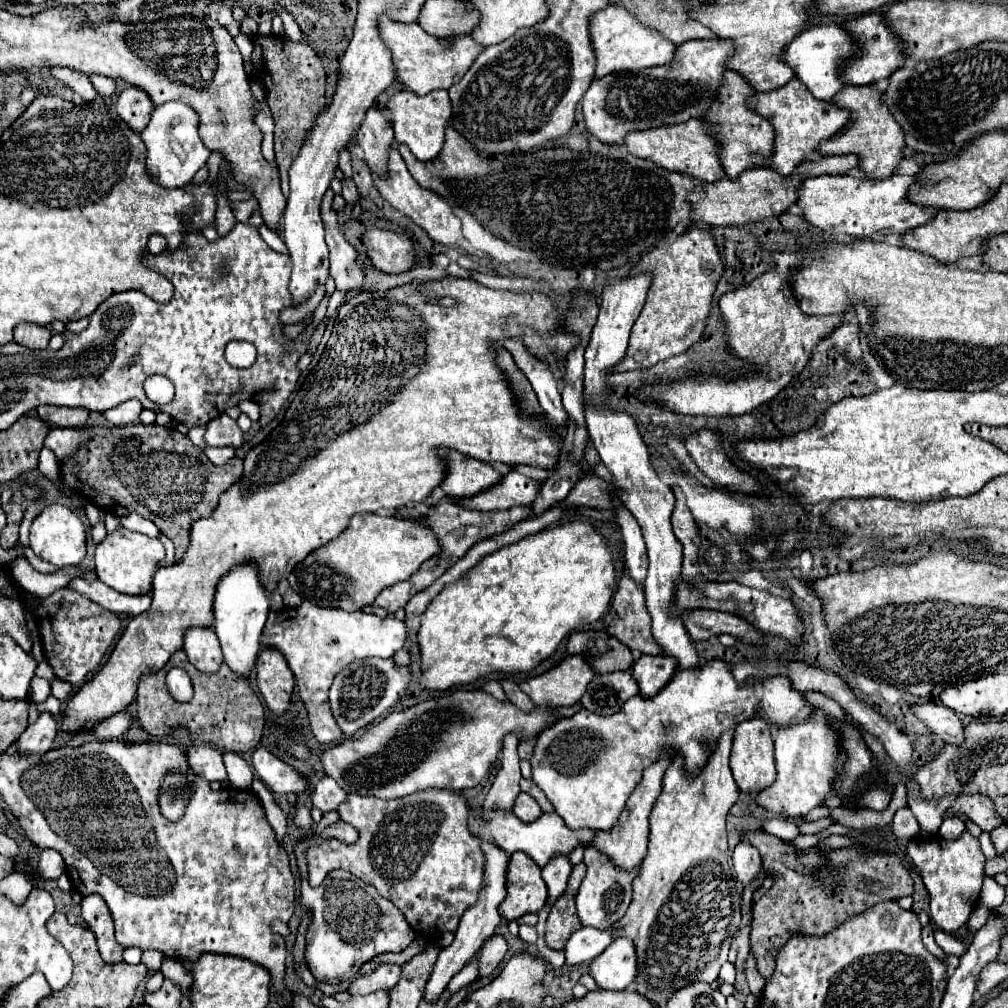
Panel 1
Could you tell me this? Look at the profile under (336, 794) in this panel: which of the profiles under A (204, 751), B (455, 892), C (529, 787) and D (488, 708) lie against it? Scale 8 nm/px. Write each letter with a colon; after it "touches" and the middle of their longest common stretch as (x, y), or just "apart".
A: apart
B: touches (341, 802)
C: apart
D: touches (337, 783)

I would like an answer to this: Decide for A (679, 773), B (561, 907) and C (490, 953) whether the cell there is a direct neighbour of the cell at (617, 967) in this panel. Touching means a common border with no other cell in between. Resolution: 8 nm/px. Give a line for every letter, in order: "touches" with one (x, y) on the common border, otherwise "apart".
A: touches (634, 950)
B: apart
C: apart

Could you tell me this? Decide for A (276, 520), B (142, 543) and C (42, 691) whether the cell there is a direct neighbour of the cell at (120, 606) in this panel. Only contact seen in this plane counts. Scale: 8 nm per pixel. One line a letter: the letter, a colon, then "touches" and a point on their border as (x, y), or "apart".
A: touches (145, 610)
B: touches (121, 592)
C: apart

